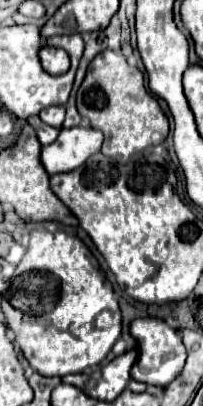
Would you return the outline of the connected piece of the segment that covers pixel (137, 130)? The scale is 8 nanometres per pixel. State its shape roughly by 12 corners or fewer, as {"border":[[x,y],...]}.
{"border":[[98,53],[78,113],[118,163],[164,143],[168,119],[138,67]]}

